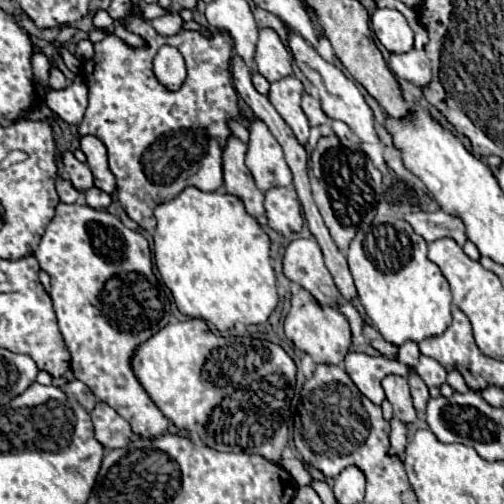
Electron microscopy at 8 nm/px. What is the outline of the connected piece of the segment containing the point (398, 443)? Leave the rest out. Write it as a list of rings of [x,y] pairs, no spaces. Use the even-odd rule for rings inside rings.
[[[392,417],[390,425],[392,425],[392,433],[390,433],[390,453],[402,455],[406,443],[408,443],[408,437],[406,437],[406,433],[408,433],[408,431],[406,431],[406,425],[404,425],[400,419],[396,419],[396,417]]]

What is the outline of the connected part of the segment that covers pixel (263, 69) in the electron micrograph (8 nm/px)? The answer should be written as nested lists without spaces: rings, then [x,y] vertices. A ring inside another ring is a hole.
[[[270,27],[260,29],[258,45],[256,45],[256,65],[258,71],[272,83],[278,81],[286,75],[292,73],[292,63],[290,63],[290,51],[278,37],[278,33]]]

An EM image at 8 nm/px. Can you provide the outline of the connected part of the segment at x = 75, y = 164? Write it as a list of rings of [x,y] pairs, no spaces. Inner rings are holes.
[[[70,151],[64,155],[64,169],[68,171],[70,175],[70,181],[74,185],[76,191],[88,191],[90,187],[94,187],[94,179],[92,179],[92,171],[88,169],[88,165],[80,163]]]

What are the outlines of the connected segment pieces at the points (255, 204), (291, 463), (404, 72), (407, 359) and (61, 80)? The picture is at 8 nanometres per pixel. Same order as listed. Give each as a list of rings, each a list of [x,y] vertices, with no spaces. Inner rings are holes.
[[[230,137],[226,147],[224,147],[224,187],[228,193],[238,195],[244,205],[246,211],[252,217],[260,217],[266,213],[264,209],[264,193],[260,193],[260,189],[256,189],[256,183],[252,181],[252,173],[248,173],[248,167],[244,163],[246,159],[246,151],[248,147],[236,139]]]
[[[282,459],[280,465],[294,477],[294,481],[296,481],[298,485],[310,485],[312,477],[310,477],[306,465],[304,465],[300,459]]]
[[[412,47],[408,53],[390,53],[388,61],[396,77],[410,81],[412,85],[426,85],[430,81],[430,59],[424,49]]]
[[[406,341],[404,345],[400,345],[400,347],[398,347],[398,361],[400,361],[400,363],[416,367],[418,357],[420,357],[418,343],[414,343],[414,341]]]
[[[51,68],[48,79],[48,85],[51,89],[64,89],[68,83],[66,77],[58,68]]]

